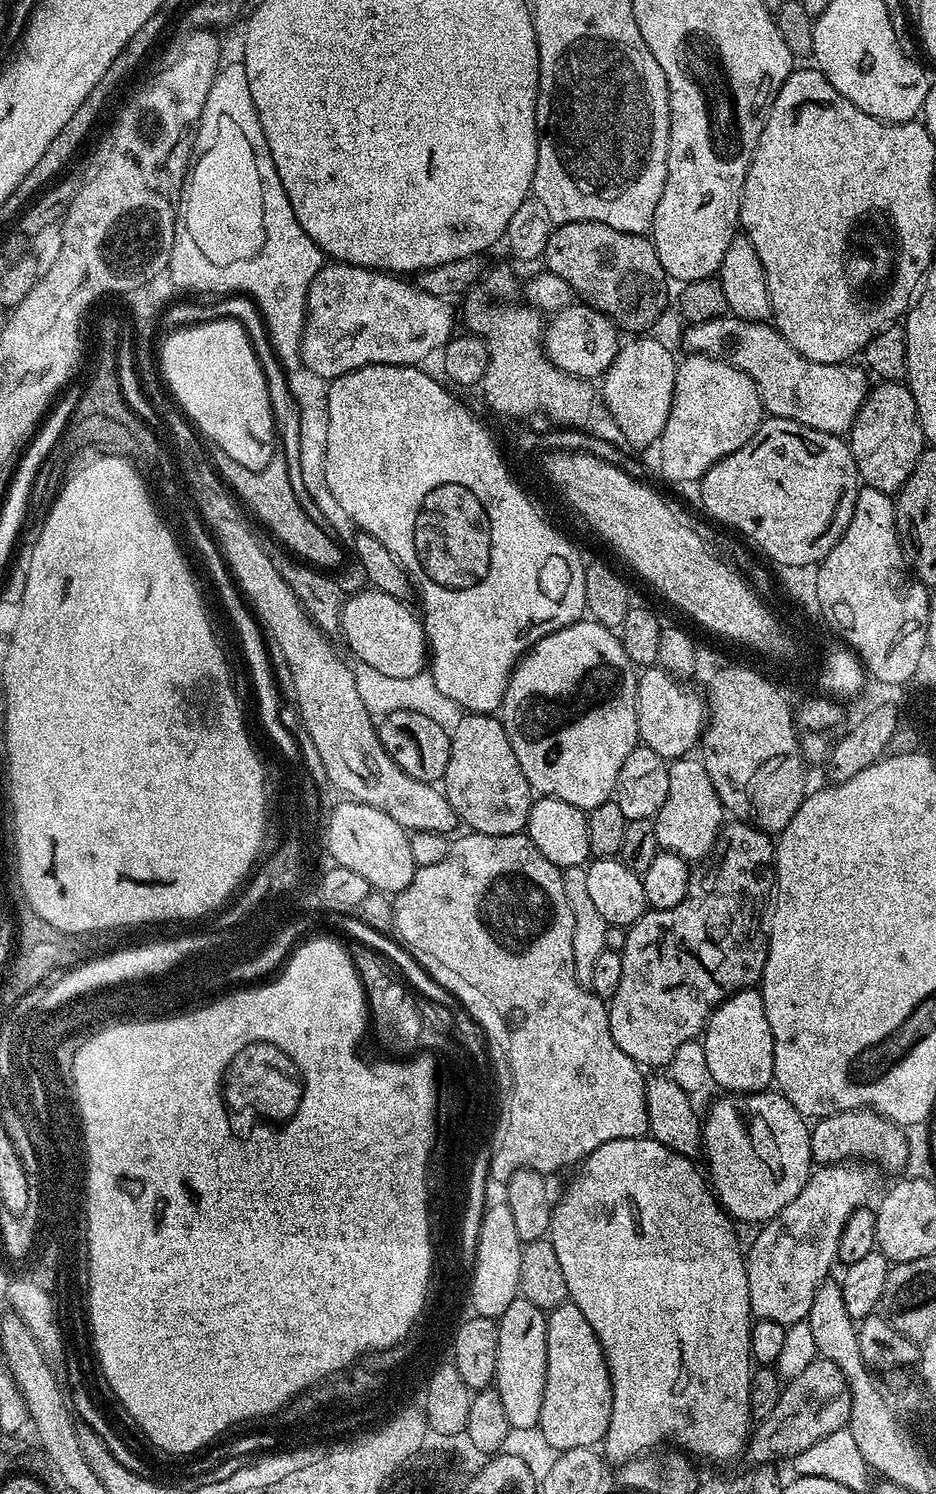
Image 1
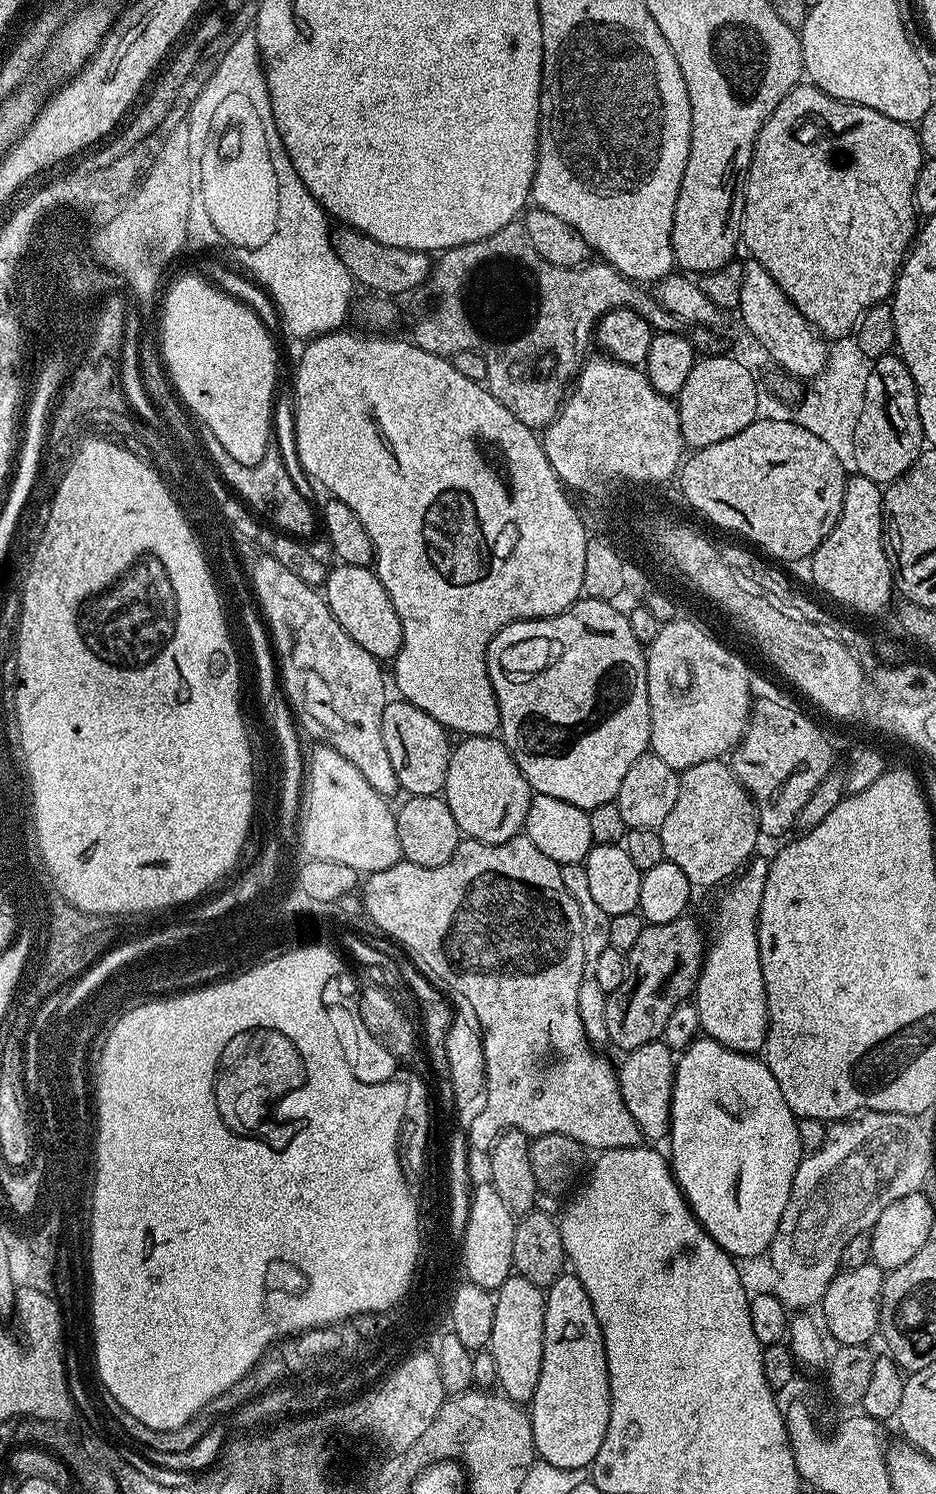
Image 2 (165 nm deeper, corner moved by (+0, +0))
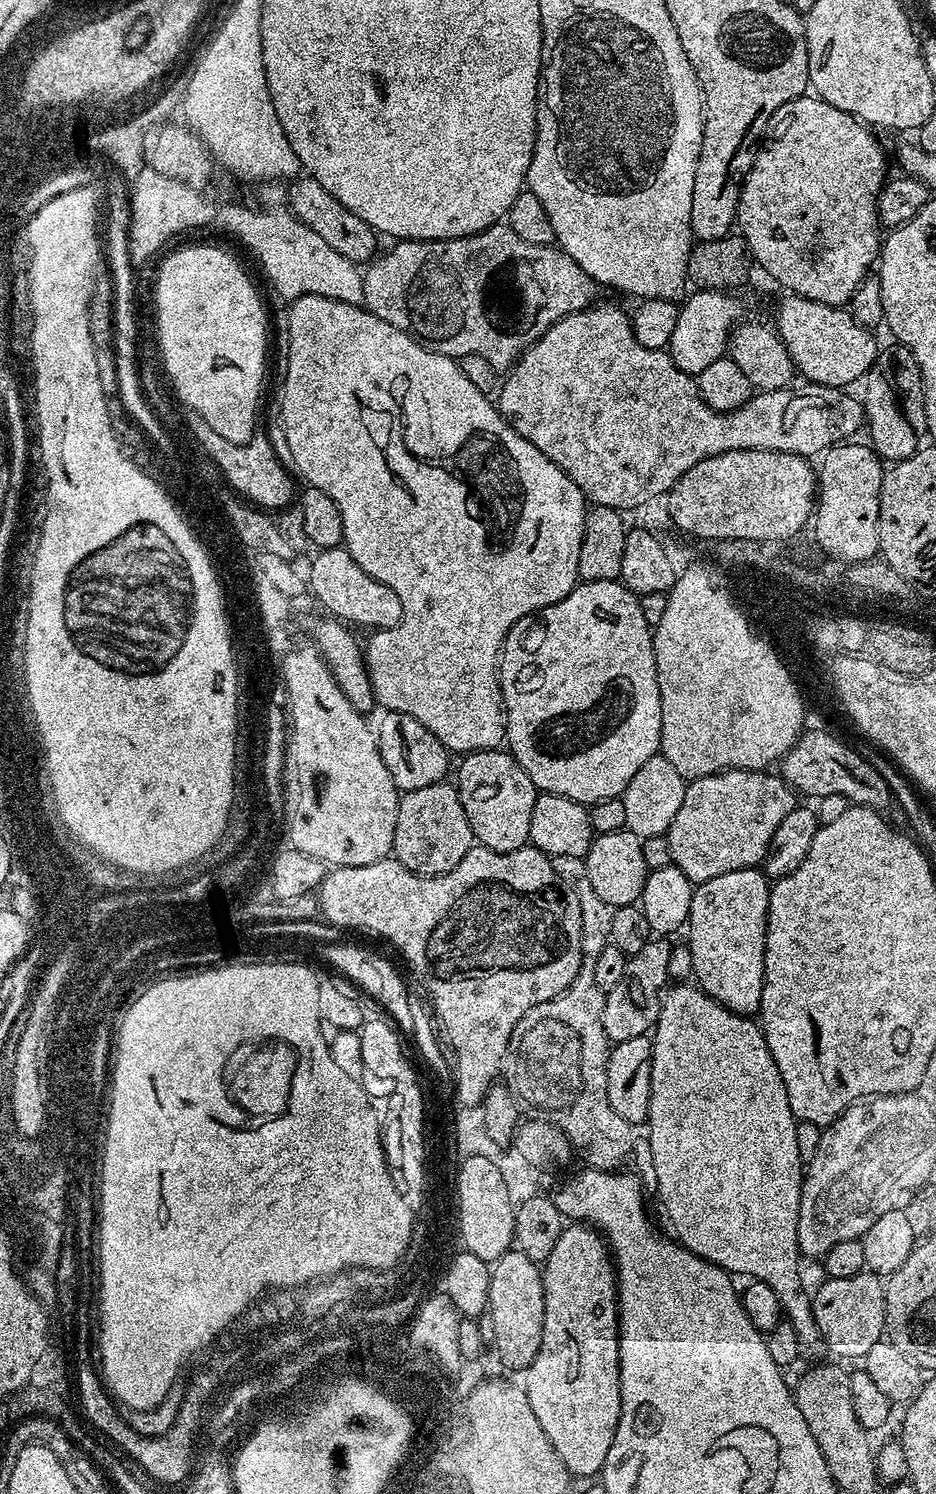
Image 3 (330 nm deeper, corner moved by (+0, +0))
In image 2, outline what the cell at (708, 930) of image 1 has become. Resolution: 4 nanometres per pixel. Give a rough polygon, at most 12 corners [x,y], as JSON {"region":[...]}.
{"region":[[648,924],[606,1002],[608,1040],[661,1039],[696,991],[706,936]]}

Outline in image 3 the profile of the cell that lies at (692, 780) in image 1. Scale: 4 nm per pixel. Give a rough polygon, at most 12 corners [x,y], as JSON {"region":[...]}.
{"region":[[783,775],[685,787],[666,835],[693,885],[755,868],[798,804]]}

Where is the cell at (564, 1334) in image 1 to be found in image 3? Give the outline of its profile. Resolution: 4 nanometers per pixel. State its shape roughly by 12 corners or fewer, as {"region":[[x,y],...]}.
{"region":[[572,1222],[542,1262],[522,1387],[573,1477],[618,1430],[612,1257]]}

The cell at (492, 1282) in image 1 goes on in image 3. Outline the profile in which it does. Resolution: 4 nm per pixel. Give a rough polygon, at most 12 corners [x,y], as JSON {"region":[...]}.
{"region":[[498,1163],[456,1170],[458,1240],[494,1262],[513,1247],[516,1210]]}

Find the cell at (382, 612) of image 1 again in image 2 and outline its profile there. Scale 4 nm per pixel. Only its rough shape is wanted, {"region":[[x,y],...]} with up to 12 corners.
{"region":[[337,563],[322,595],[375,660],[395,661],[402,626],[371,567]]}

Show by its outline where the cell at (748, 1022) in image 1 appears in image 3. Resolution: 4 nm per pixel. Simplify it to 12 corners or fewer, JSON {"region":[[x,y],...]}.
{"region":[[770,881],[692,889],[695,983],[739,1016],[762,1002]]}

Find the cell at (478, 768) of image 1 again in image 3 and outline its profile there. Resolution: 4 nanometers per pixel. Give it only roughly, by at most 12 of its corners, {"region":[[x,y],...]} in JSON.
{"region":[[511,752],[463,757],[454,779],[475,843],[529,843],[538,789]]}

